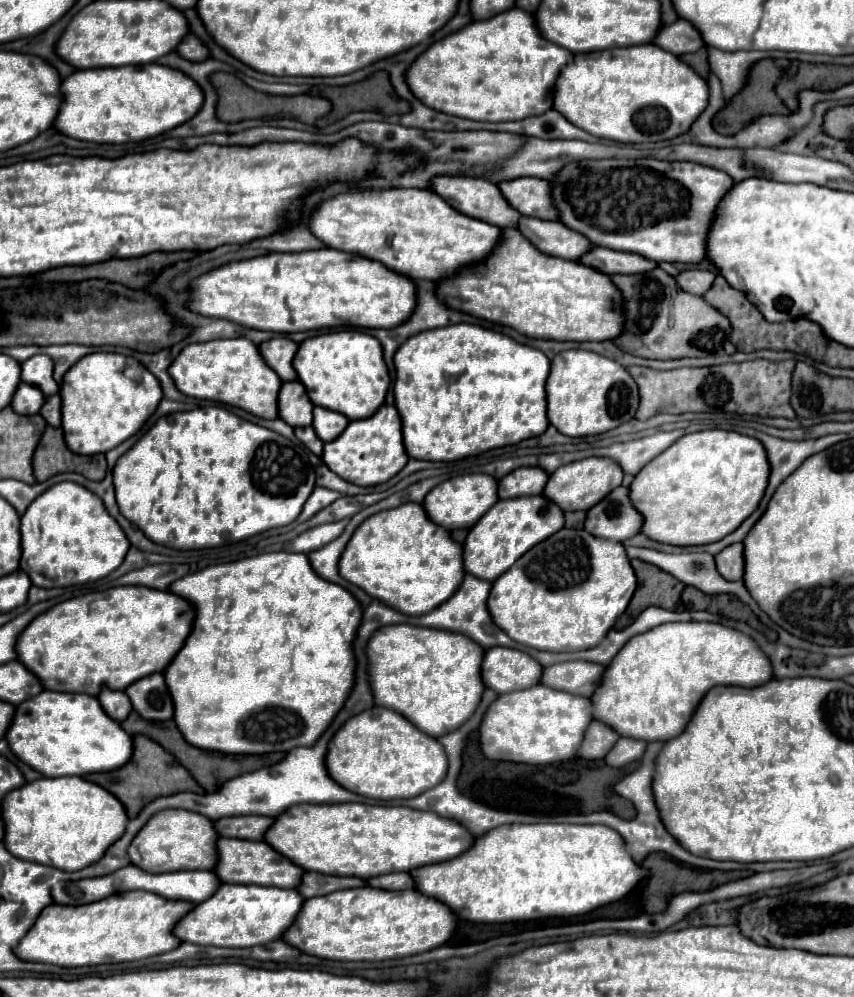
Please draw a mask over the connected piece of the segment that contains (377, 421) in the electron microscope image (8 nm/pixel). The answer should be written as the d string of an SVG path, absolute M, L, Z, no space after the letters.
M382 405L372 417L350 421L350 425L338 439L324 443L322 461L344 481L362 487L378 485L394 477L408 463L408 455L402 445L402 425L396 407Z

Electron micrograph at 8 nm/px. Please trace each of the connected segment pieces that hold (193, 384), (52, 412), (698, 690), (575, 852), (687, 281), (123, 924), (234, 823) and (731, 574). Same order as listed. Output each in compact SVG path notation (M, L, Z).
M246 337L190 343L168 367L180 393L196 399L212 399L234 405L264 419L276 419L276 393L282 381L264 365L256 345Z
M50 395L46 397L40 415L46 419L48 425L52 427L60 427L60 395Z
M668 623L660 629L650 629L640 637L634 637L616 655L616 661L608 665L608 677L604 685L596 691L592 699L594 719L604 721L616 729L622 737L642 739L642 741L670 741L678 737L690 723L696 705L700 705L704 693L716 685L738 685L738 687L758 687L774 679L774 667L768 655L758 647L758 643L732 627L720 623Z
M512 823L512 825L502 825L496 827L492 831L488 831L486 835L476 839L476 845L472 845L472 849L460 857L456 857L454 861L446 861L440 865L426 865L424 869L416 869L416 889L424 895L430 895L446 905L450 905L450 909L466 921L474 921L474 923L510 923L510 921L536 921L536 919L552 919L552 917L580 917L586 915L598 907L622 901L624 897L628 897L638 885L640 881L648 879L652 873L648 869L644 869L642 865L638 865L632 857L628 847L624 845L624 839L620 839L620 833L616 833L614 829L608 829L604 825L556 825L556 823L536 823L536 825L522 825L522 823Z
M686 269L686 271L680 271L674 279L676 279L680 289L684 289L688 293L694 293L694 295L704 295L710 289L714 277L716 277L716 273L712 273L712 271Z
M128 891L116 893L106 897L104 901L94 901L92 905L82 905L76 909L64 909L64 905L48 905L32 929L24 935L20 945L16 945L16 955L24 961L40 961L52 963L60 967L82 967L82 965L102 965L102 963L124 963L124 961L138 961L154 955L168 953L176 949L182 941L174 935L174 925L194 909L194 903L188 901L170 901L150 891Z
M242 815L242 817L224 817L216 821L216 829L222 837L236 837L236 839L250 839L250 841L264 841L266 831L274 823L272 817L258 817L258 815Z
M734 543L716 555L716 567L728 581L740 581L744 577L744 545Z

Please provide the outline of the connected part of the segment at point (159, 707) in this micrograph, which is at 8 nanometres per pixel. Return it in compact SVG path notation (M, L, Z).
M154 673L126 689L134 711L148 721L168 721L174 717L174 701L166 687L164 675Z

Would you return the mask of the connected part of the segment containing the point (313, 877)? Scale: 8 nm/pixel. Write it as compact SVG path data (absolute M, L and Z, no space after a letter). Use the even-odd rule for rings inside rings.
M304 873L302 883L298 887L300 895L304 899L310 897L320 897L332 891L340 891L340 889L354 889L354 887L364 887L368 885L366 879L358 879L358 877L336 877L336 875L322 875L322 873Z

